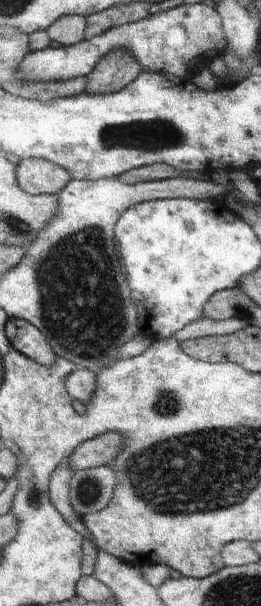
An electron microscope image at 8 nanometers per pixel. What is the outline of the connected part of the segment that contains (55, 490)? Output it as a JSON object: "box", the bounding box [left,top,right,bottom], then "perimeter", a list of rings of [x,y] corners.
{"box":[49,462,92,537],"perimeter":[[[64,462],[58,465],[50,475],[49,498],[52,505],[58,510],[58,513],[64,517],[66,523],[70,523],[72,529],[76,529],[82,537],[91,537],[92,531],[87,527],[84,518],[78,515],[70,505],[69,483],[72,477],[72,469],[68,463]]]}

